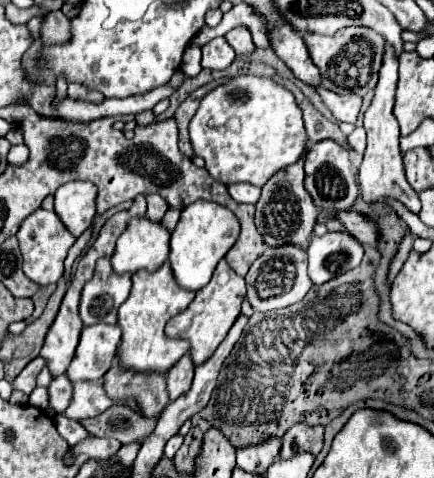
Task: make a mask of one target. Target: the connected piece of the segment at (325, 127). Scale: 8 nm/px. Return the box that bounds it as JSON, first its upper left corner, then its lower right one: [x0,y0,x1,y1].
[274,76,350,148]

